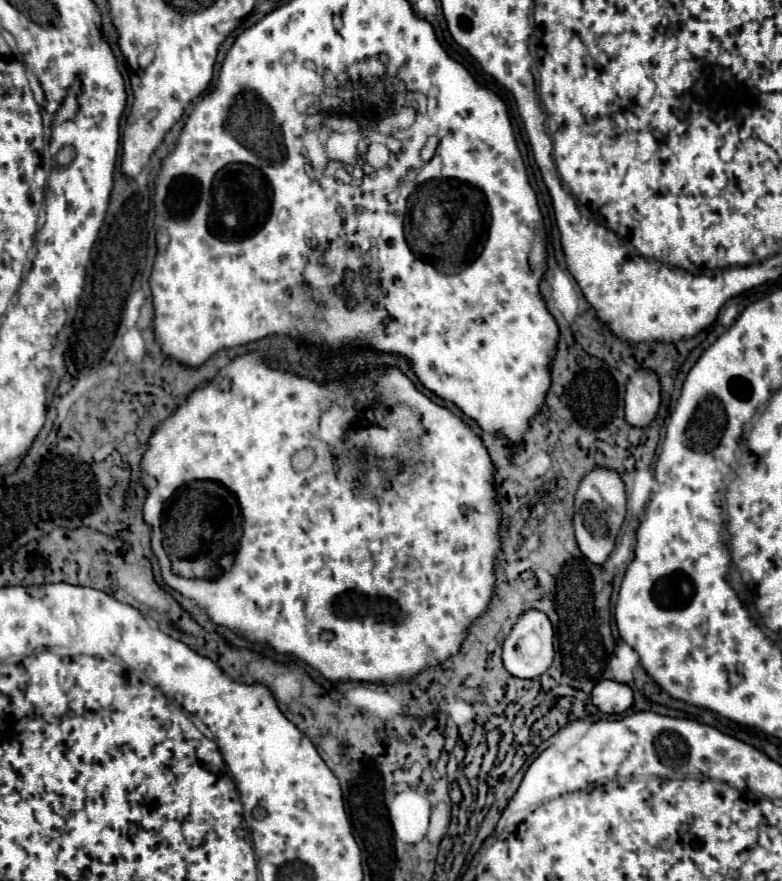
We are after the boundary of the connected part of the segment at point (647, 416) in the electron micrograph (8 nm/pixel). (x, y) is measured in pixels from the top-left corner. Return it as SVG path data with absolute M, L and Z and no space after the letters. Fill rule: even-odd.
M636 371L626 385L626 423L632 427L648 427L660 407L658 377L648 371Z

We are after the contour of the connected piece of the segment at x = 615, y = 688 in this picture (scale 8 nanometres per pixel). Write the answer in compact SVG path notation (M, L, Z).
M600 681L592 689L592 703L602 713L624 713L634 701L634 693L628 685L618 681Z

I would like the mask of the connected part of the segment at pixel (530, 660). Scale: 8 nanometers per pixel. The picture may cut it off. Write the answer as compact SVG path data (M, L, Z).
M530 609L530 611L522 613L518 623L512 627L512 633L504 641L502 659L504 659L506 671L514 677L520 677L520 679L540 677L552 665L552 659L555 656L555 647L552 645L554 636L555 633L552 625L550 625L550 619L542 611Z

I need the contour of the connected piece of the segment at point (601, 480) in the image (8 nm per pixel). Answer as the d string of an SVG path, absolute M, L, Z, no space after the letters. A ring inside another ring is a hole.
M596 469L582 479L576 491L576 503L574 503L574 531L576 531L580 551L594 565L602 565L612 553L616 535L624 521L624 513L626 513L626 493L618 473L608 469ZM588 515L598 515L598 517L588 517Z

